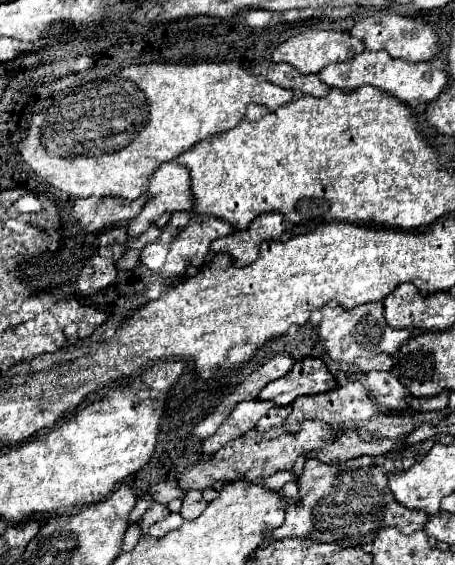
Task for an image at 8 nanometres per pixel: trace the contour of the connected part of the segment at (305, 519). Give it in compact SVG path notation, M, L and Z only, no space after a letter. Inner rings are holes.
M358 457L346 461L344 465L326 465L316 459L308 459L302 477L298 479L302 505L296 507L288 499L284 525L270 531L268 537L272 541L284 537L308 537L320 543L356 547L372 543L378 529L384 525L396 527L402 533L424 529L428 513L404 509L404 505L400 505L388 489L388 475L396 471L396 461L392 457Z

